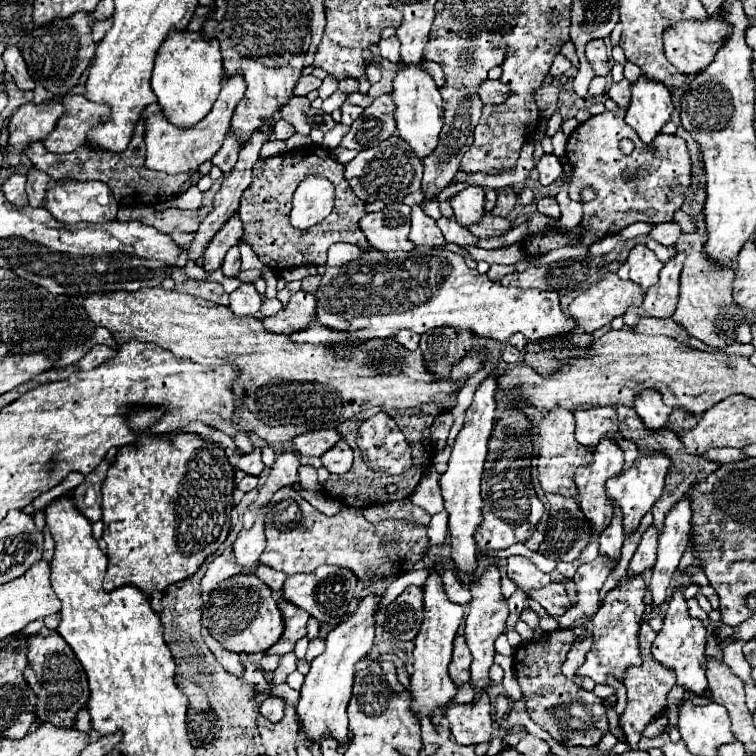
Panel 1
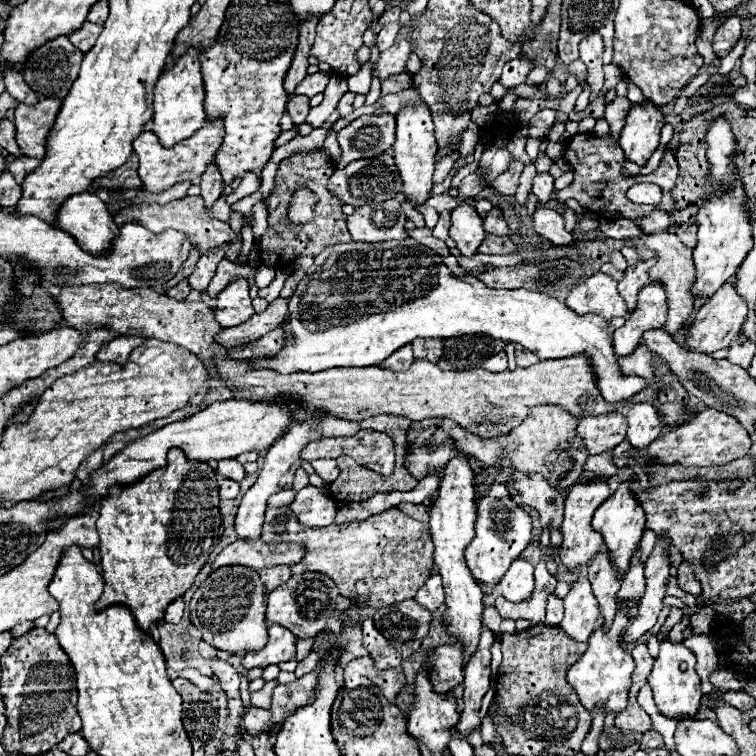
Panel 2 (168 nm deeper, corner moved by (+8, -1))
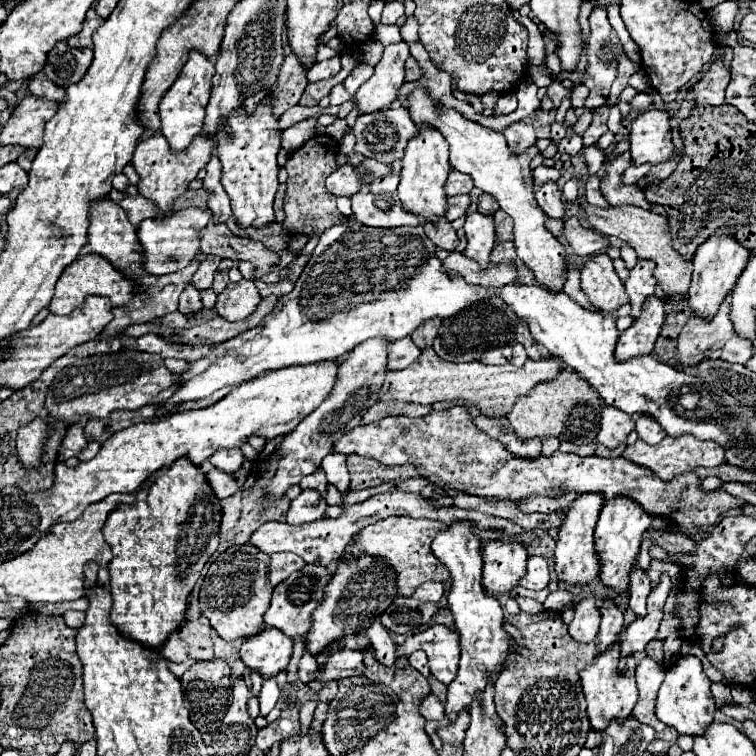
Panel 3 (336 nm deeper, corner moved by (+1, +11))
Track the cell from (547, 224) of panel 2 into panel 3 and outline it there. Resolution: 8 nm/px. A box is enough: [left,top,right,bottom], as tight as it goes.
[563,216,609,256]

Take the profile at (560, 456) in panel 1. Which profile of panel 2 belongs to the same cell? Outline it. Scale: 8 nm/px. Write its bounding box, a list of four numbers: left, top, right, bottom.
[506,406,588,488]

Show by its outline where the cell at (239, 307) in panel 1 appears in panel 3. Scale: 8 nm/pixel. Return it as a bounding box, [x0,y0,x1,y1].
[215,280,261,322]

